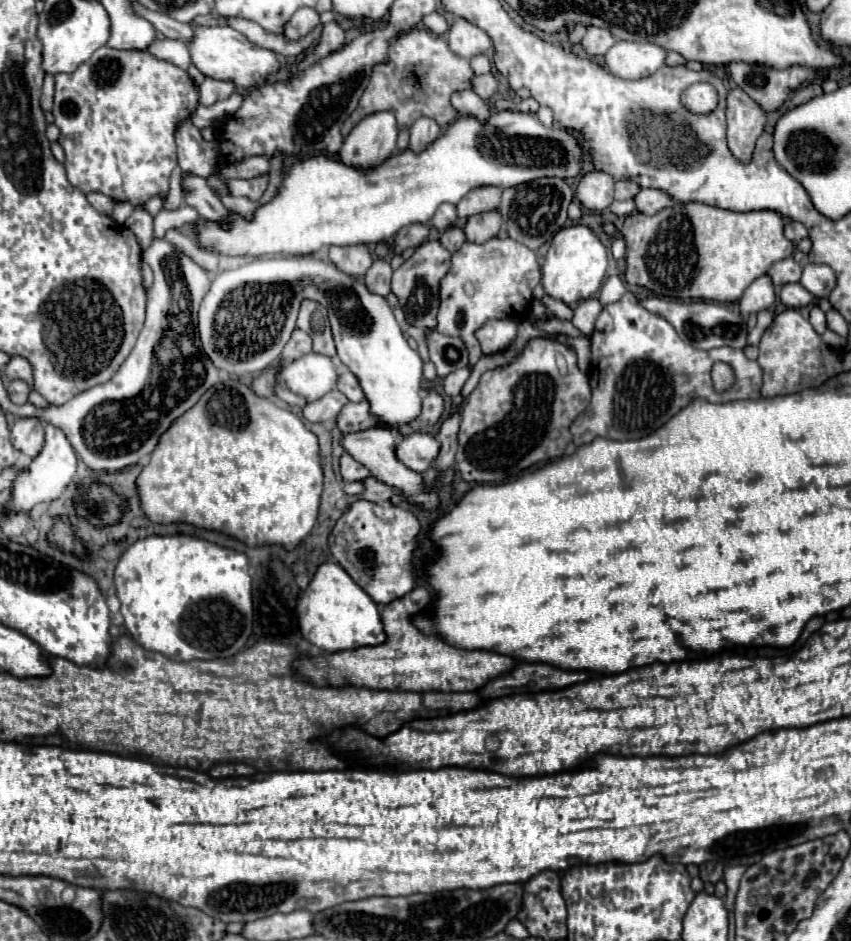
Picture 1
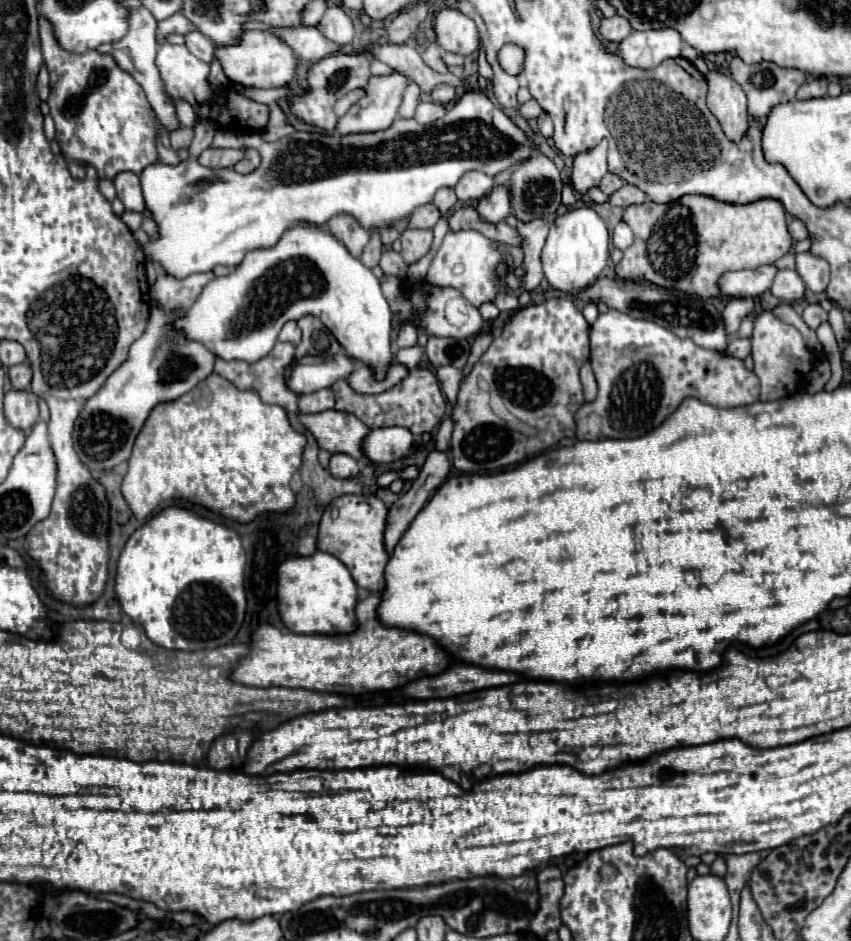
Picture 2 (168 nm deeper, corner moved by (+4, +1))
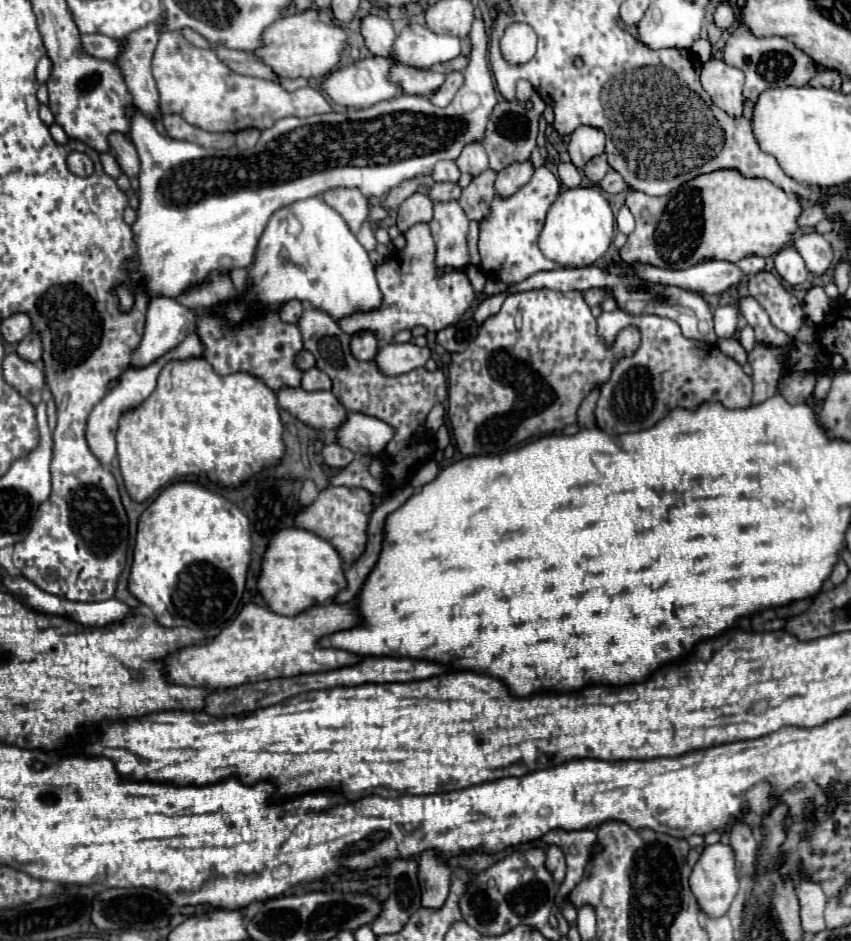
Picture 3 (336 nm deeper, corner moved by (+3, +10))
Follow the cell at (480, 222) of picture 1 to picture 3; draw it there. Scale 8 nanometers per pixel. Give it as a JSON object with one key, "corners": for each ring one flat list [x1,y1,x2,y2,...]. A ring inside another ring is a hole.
{"corners":[[530,160,512,162,498,172,496,192,500,196,512,196,522,184,526,184,534,174,534,164]]}

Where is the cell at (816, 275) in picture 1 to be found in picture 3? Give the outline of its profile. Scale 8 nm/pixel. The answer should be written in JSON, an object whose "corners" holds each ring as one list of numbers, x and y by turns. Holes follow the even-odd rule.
{"corners":[[818,232,802,234,800,238,794,240,794,248,804,258,806,268,812,274,816,274,816,276,824,274,830,268,830,264,832,264,834,250,832,250,830,242,822,234,818,234]]}

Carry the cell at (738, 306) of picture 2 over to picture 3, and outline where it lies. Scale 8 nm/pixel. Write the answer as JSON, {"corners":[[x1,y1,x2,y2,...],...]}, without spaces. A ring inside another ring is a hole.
{"corners":[[726,304,714,310,714,330,718,338,732,338,736,332,736,322,738,322,736,306]]}

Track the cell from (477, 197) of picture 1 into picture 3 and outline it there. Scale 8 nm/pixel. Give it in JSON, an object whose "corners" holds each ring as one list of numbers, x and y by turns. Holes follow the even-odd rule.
{"corners":[[478,140,470,142,468,146,464,146,460,156,456,158,456,164,460,172,470,172,472,176,478,176,482,170,488,168,488,156,484,146]]}

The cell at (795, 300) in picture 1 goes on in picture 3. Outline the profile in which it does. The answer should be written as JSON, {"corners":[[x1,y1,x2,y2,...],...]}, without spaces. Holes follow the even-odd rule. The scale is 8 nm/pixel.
{"corners":[[786,246,784,250,780,250,774,256,774,266,776,272,790,284,790,286,798,286,808,278,808,270,806,264,802,260,802,256,796,252,794,246]]}

